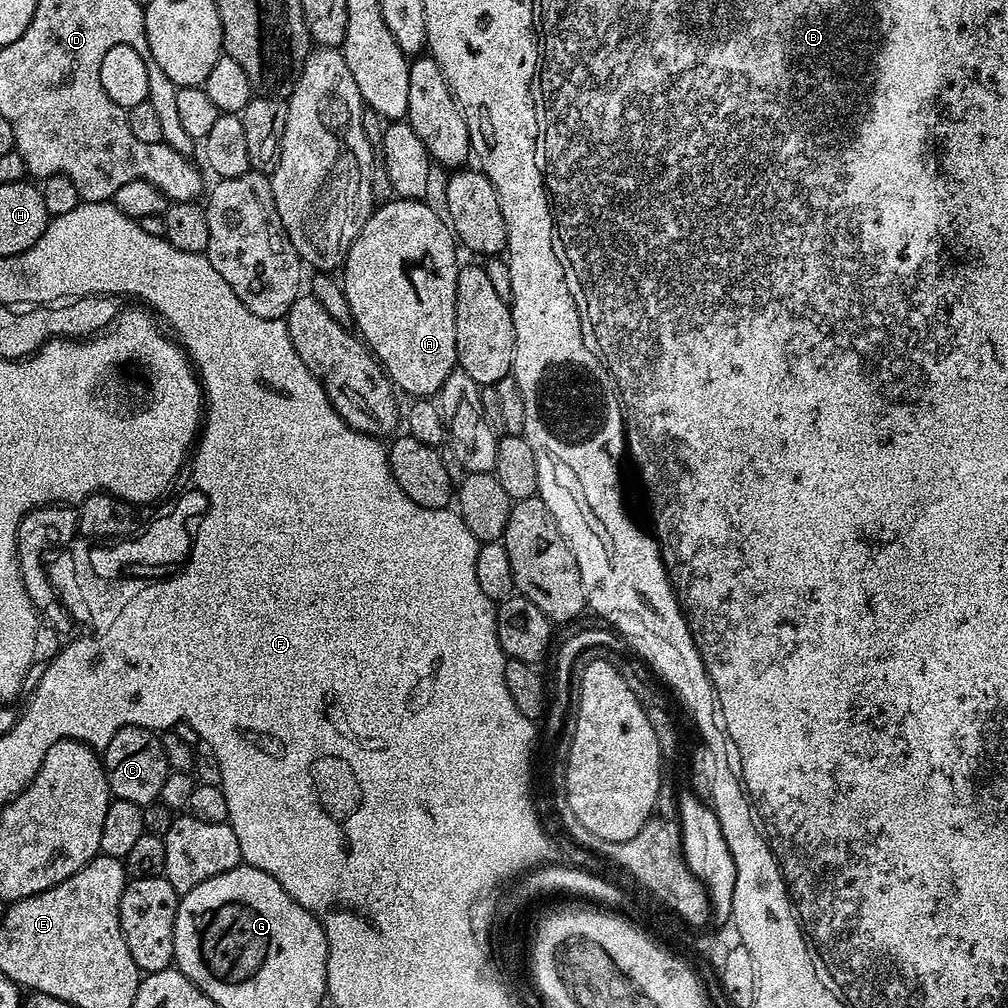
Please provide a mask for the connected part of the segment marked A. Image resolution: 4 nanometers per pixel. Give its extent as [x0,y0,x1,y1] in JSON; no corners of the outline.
[342,198,460,398]

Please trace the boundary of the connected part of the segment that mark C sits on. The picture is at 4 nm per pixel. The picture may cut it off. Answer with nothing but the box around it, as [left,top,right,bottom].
[102,724,170,806]

